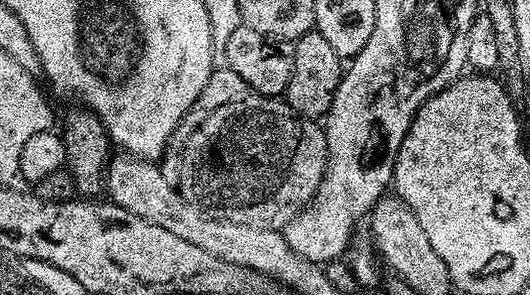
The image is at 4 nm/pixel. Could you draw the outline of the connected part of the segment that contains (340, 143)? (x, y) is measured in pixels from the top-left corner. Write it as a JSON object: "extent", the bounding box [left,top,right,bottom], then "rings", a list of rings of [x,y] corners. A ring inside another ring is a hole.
{"extent":[295,16,475,262],"rings":[[[384,16],[374,23],[373,35],[360,51],[361,54],[356,58],[353,69],[351,67],[344,73],[344,79],[338,86],[337,96],[334,98],[333,108],[327,115],[327,123],[329,122],[329,130],[327,129],[327,137],[329,143],[328,171],[325,173],[325,179],[321,184],[318,194],[300,213],[299,219],[296,221],[295,228],[301,231],[300,251],[304,253],[310,260],[316,262],[326,262],[325,260],[337,260],[349,248],[349,243],[353,240],[353,235],[357,232],[357,227],[361,224],[361,219],[368,217],[373,209],[387,193],[394,187],[393,175],[397,169],[397,159],[401,153],[401,147],[405,139],[409,137],[409,130],[413,127],[413,121],[417,119],[417,113],[421,111],[424,104],[428,104],[432,96],[437,95],[444,89],[447,79],[441,75],[441,68],[448,60],[453,44],[459,33],[468,33],[475,21],[474,16]]]}

